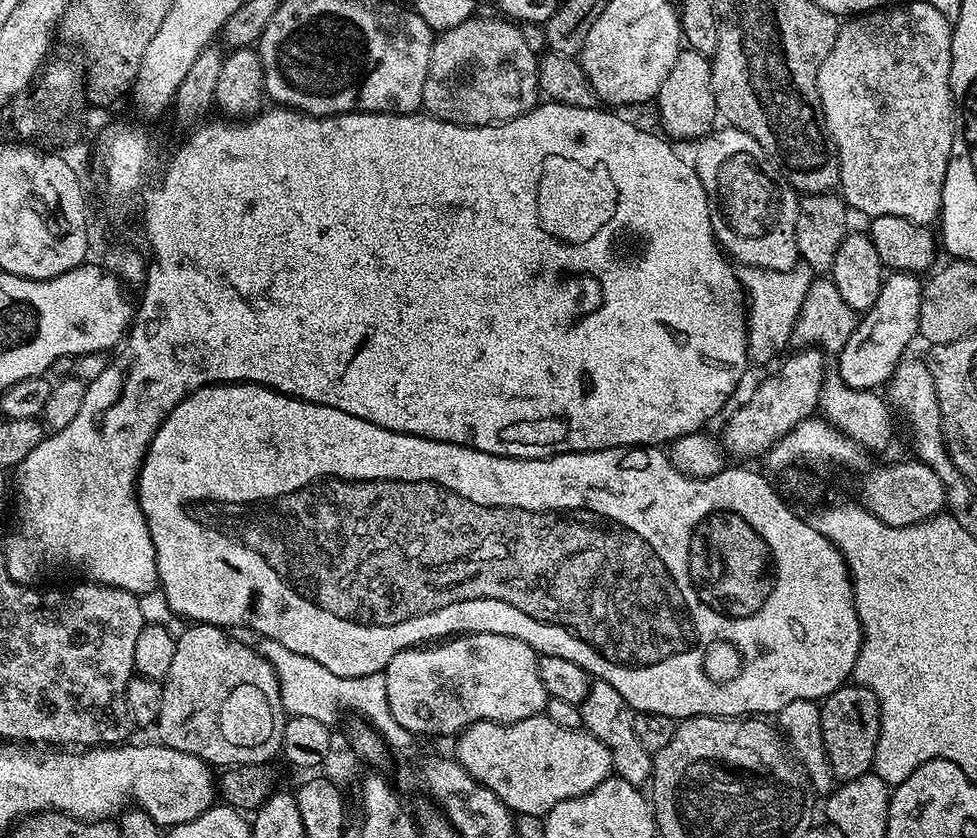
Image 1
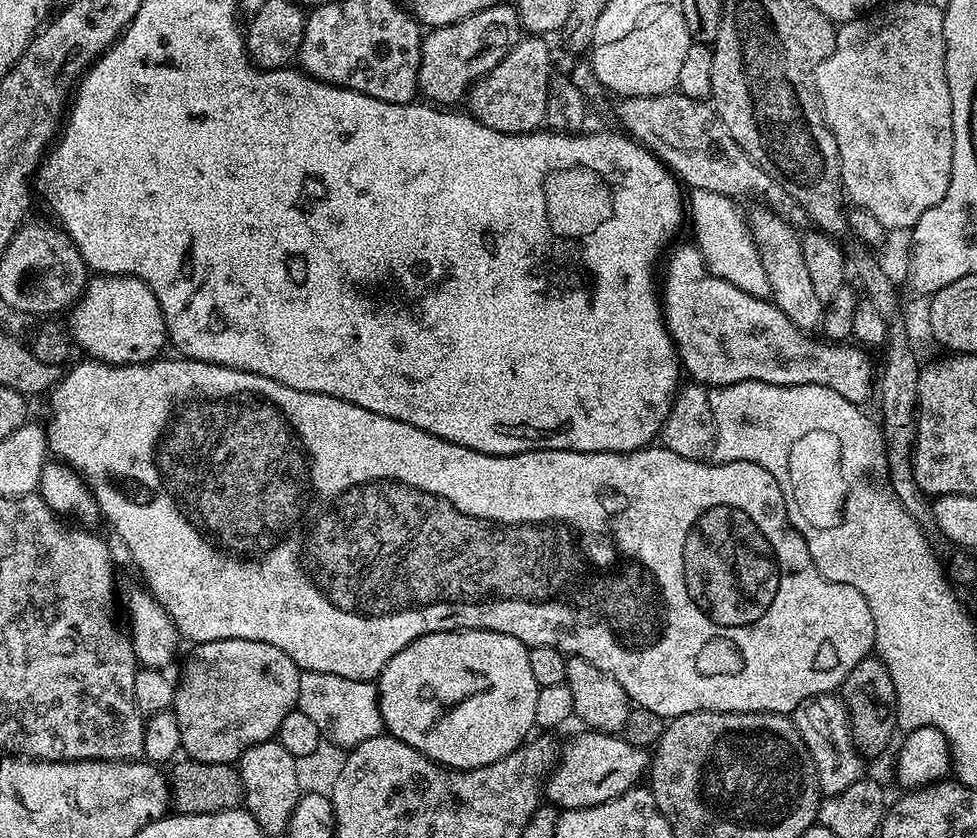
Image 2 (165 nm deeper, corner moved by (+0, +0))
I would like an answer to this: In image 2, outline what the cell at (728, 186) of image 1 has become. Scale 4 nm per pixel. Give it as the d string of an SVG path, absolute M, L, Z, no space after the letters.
M763 206L753 208L756 209L752 213L749 211L746 219L748 227L752 229L752 237L756 242L756 247L760 249L760 257L764 263L766 276L770 278L771 299L784 311L786 318L790 318L790 322L797 324L803 332L815 333L815 328L817 331L823 325L826 304L825 301L818 298L818 294L814 294L814 285L810 282L810 274L806 270L806 262L802 262L801 237L798 235L797 229L789 224L787 220L783 220L777 212L770 212Z

